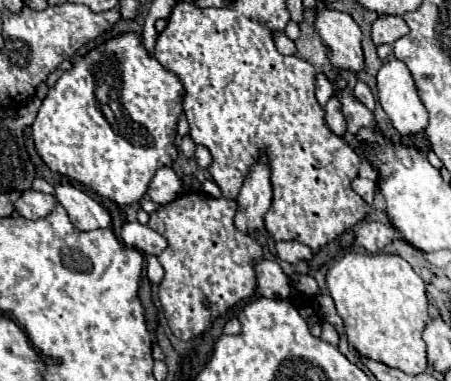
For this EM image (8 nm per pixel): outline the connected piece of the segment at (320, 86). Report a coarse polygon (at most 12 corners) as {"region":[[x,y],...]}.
{"region":[[316,73],[316,99],[320,105],[334,95],[324,73]]}

